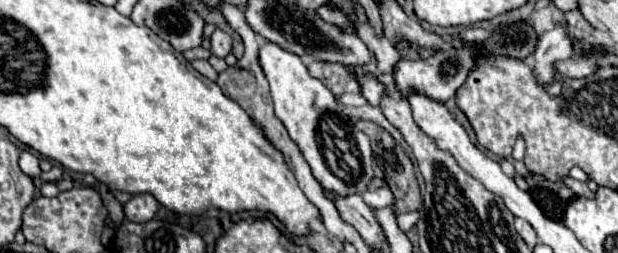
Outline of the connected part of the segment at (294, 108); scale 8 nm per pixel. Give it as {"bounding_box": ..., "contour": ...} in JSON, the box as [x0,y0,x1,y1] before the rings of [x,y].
{"bounding_box":[260,43,374,197],"contour":[[[264,43],[260,47],[260,65],[270,83],[276,117],[280,117],[290,137],[298,143],[322,189],[336,197],[362,195],[368,191],[370,181],[374,179],[370,139],[334,111],[334,105],[338,105],[336,97],[322,85],[322,81],[310,77],[296,53],[284,51],[278,45]]]}

